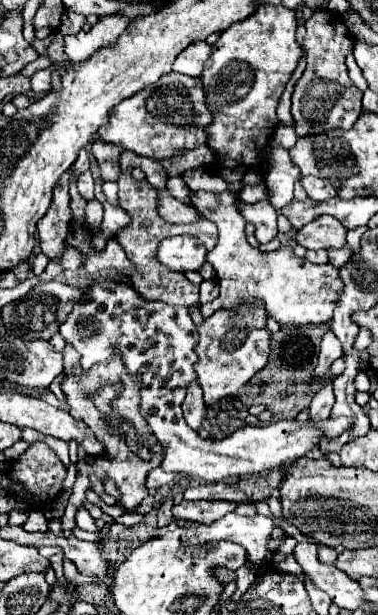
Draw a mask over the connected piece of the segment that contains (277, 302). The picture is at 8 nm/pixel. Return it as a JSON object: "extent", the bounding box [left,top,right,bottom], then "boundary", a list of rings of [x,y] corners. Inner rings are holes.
{"extent":[191,192,341,326],"boundary":[[[191,192],[191,204],[209,220],[217,224],[219,240],[217,246],[207,252],[207,262],[213,264],[219,280],[221,294],[209,304],[201,304],[199,310],[207,318],[219,306],[237,306],[247,298],[261,298],[267,306],[269,318],[281,324],[305,326],[305,324],[325,324],[333,318],[337,306],[337,294],[341,292],[339,270],[329,264],[313,264],[307,258],[297,258],[291,246],[279,248],[275,252],[261,252],[245,240],[245,218],[239,212],[239,198],[231,192]]]}

